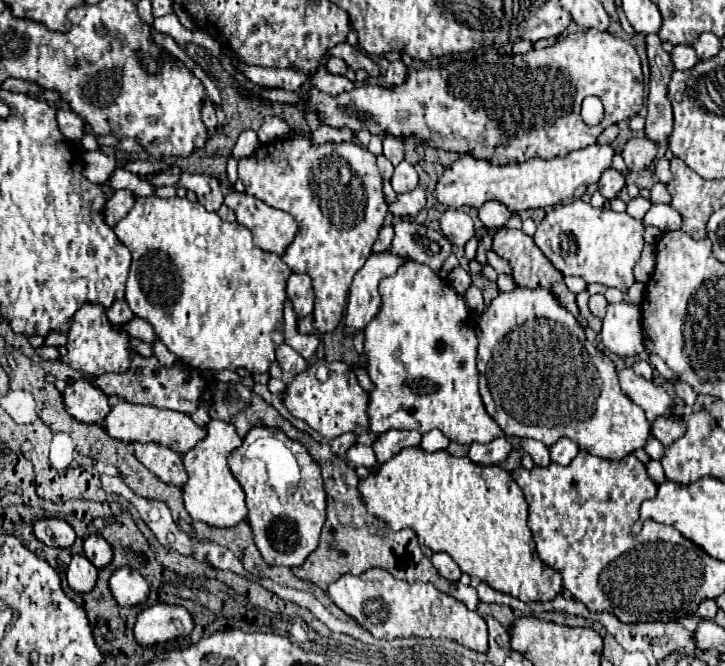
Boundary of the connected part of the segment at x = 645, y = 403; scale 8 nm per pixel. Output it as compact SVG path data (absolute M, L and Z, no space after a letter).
M631 367L619 371L619 383L623 393L645 411L647 419L655 419L659 415L671 415L673 399L661 385L655 385L653 381L635 375Z

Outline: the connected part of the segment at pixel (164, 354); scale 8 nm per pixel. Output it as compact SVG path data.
M159 339L153 343L153 353L155 353L155 357L159 359L159 363L161 363L161 365L167 365L167 367L173 365L175 361L179 361Z

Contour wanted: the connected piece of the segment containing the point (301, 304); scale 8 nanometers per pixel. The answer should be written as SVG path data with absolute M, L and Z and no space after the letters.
M291 273L287 281L287 299L291 301L297 317L311 315L313 311L313 287L305 273Z

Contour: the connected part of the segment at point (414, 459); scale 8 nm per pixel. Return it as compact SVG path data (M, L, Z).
M409 447L397 453L391 461L379 465L377 473L361 479L359 491L367 511L383 519L391 529L413 529L431 551L445 551L461 567L463 573L487 581L489 587L513 595L525 603L553 601L563 585L559 571L543 565L535 553L535 541L527 527L527 503L523 491L513 481L509 471L499 465L477 465L469 457L453 457L449 451L427 453L421 447Z

